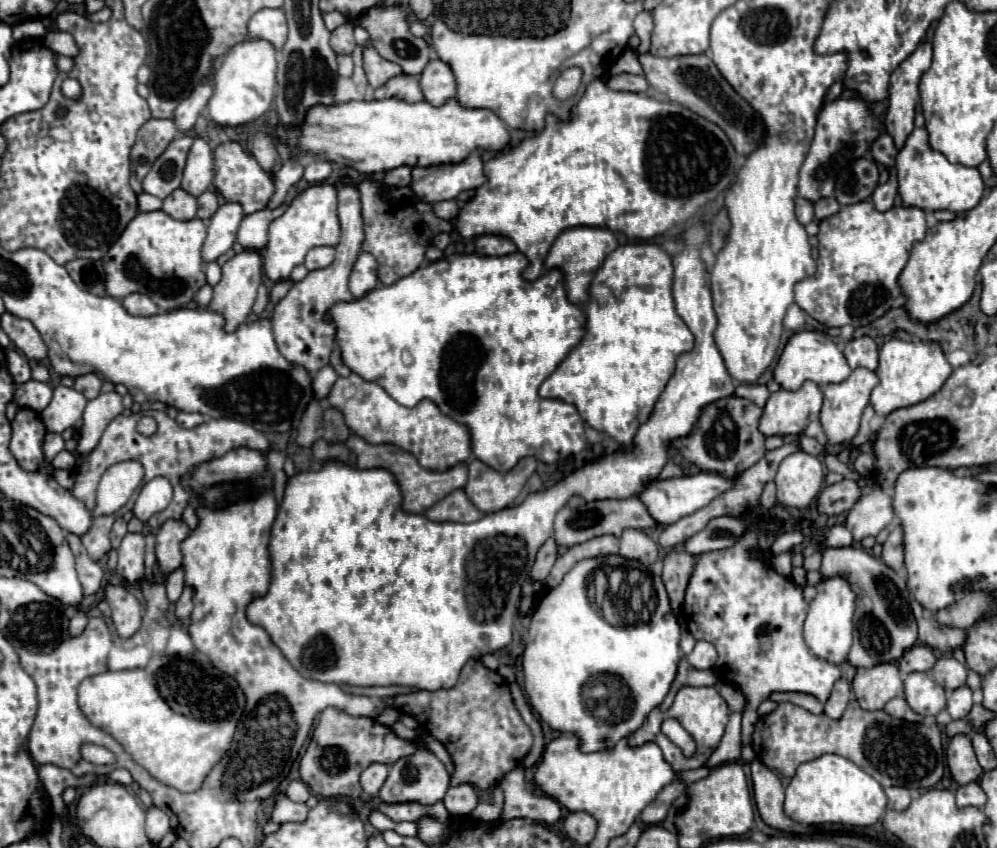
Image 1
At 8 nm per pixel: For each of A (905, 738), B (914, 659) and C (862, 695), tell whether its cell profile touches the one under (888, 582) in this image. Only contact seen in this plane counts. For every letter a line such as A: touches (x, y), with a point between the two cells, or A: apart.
A: apart
B: touches (907, 651)
C: touches (875, 664)

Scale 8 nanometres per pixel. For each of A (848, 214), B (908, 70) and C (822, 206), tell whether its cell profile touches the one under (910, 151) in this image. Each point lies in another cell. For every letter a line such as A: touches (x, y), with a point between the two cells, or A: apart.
A: touches (913, 206)
B: touches (907, 139)
C: apart

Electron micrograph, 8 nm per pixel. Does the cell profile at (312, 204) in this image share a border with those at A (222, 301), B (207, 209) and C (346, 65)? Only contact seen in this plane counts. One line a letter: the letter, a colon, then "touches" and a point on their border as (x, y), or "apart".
A: touches (262, 264)
B: apart
C: apart

